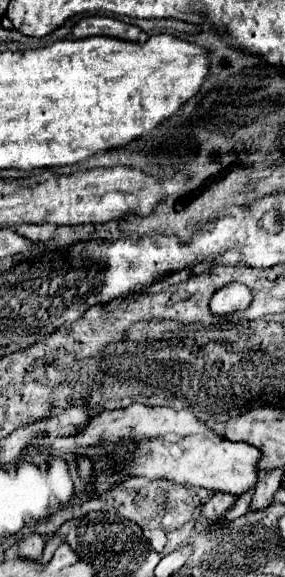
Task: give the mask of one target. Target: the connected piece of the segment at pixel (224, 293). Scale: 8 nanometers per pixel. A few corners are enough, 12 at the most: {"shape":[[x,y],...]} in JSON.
{"shape":[[229,282],[213,294],[217,316],[245,310],[253,294],[245,284]]}

